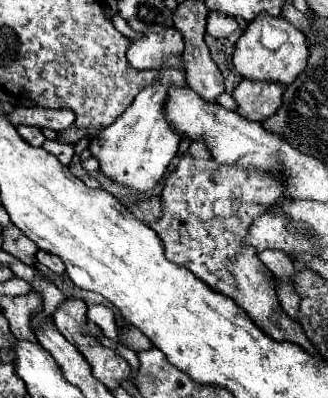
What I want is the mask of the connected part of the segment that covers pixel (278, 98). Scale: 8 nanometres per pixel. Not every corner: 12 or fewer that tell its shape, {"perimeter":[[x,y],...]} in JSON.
{"perimeter":[[250,81],[234,89],[238,113],[264,121],[282,103],[284,85]]}

